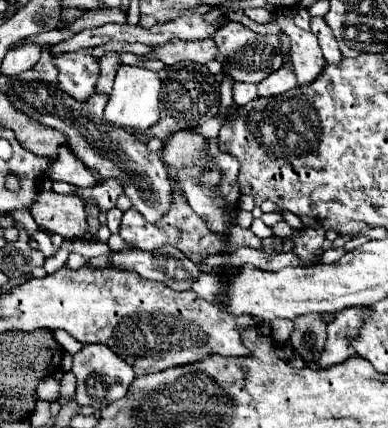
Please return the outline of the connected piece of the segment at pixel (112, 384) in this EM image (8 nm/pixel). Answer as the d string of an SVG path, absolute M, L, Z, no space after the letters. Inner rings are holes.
M83 345L81 353L77 353L73 357L73 369L71 369L77 377L77 403L79 405L89 405L93 409L101 409L107 403L113 403L117 399L121 399L127 393L129 383L135 379L133 369L119 359L119 355L115 355L109 347L105 345Z

